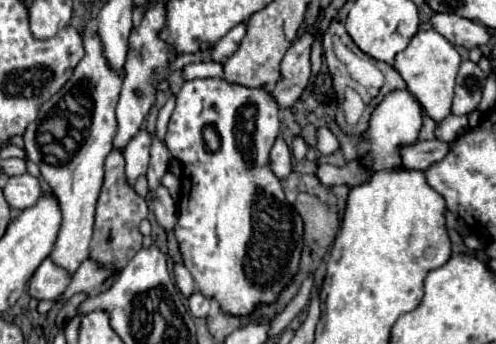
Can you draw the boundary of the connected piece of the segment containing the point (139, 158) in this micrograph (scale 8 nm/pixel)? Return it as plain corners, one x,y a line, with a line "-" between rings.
141,129
129,143
127,147
123,149
123,157
125,157
125,175
127,175
127,181
133,185
135,179
139,175
145,175
147,173
147,167
149,167
149,147
151,147
151,141
153,141
153,135
145,129

